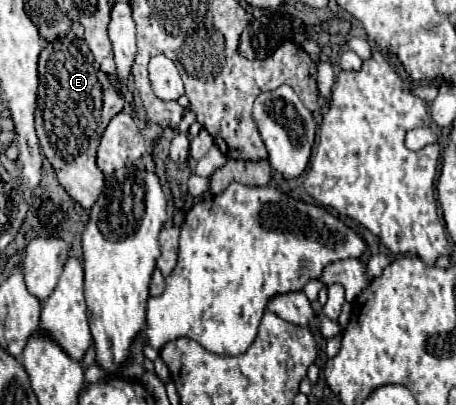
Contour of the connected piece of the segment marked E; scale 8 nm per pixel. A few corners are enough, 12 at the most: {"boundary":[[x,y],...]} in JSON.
{"boundary":[[84,40],[40,54],[36,132],[86,210],[100,138],[126,100]]}

